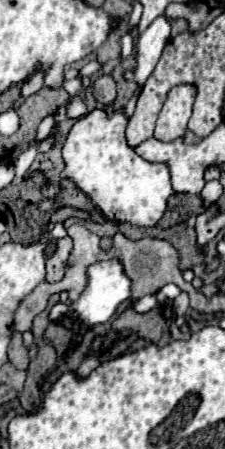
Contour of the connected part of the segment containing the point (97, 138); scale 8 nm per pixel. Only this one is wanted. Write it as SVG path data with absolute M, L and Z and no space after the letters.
M80 95L70 97L67 117L78 121L74 123L74 129L70 129L62 149L62 157L66 161L66 171L62 175L70 177L110 221L154 227L166 211L168 197L174 193L168 167L148 163L140 159L132 147L128 147L124 137L124 111L114 111L112 115L106 115L106 111L94 109L86 117L82 117L87 113Z

